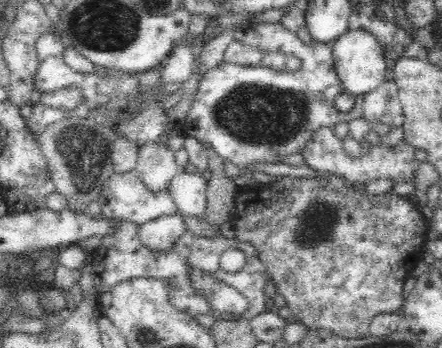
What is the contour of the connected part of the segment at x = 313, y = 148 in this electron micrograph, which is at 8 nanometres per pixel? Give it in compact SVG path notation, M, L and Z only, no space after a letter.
M319 128L301 152L305 164L318 172L330 172L355 184L367 185L372 180L382 178L394 179L394 183L398 184L415 178L416 170L421 162L416 159L415 148L408 141L404 140L394 148L388 148L382 143L374 144L362 156L350 156L344 151L342 135L342 130L339 128Z

